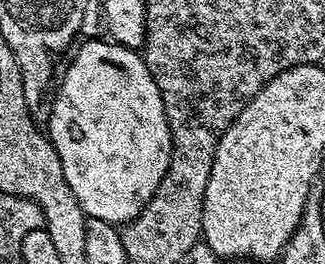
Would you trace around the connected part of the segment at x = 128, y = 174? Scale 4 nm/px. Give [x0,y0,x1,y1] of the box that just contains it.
[49,40,171,224]

